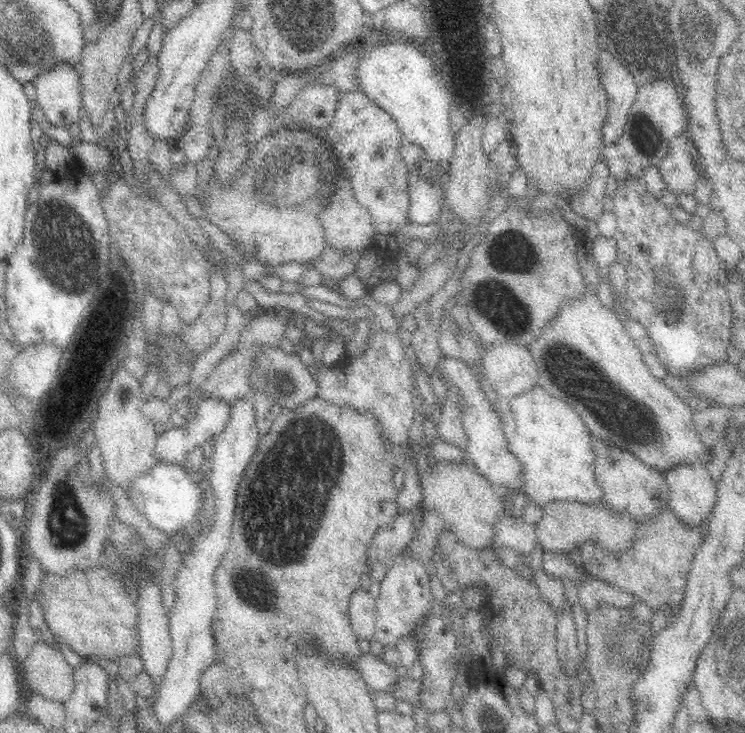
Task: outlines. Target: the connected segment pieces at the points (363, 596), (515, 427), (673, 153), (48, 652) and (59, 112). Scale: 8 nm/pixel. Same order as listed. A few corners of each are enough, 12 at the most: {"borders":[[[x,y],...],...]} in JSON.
{"borders":[[[366,588],[352,594],[348,618],[354,636],[372,639],[377,599]],[[536,385],[500,427],[527,504],[596,504],[588,430]],[[686,134],[675,136],[657,167],[665,189],[692,193],[698,180]],[[36,638],[23,666],[26,689],[61,703],[74,668]],[[62,63],[33,83],[40,112],[69,128],[83,112],[78,67]]]}

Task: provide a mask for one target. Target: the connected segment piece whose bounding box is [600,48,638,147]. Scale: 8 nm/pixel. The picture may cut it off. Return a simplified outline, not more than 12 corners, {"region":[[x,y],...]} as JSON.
{"region":[[606,50],[600,75],[608,116],[600,127],[603,147],[622,136],[638,92],[634,77]]}

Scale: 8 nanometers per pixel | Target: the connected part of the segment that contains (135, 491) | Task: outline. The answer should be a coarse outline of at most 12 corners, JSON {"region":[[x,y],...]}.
{"region":[[158,461],[125,498],[152,528],[190,526],[202,494],[187,465]]}

